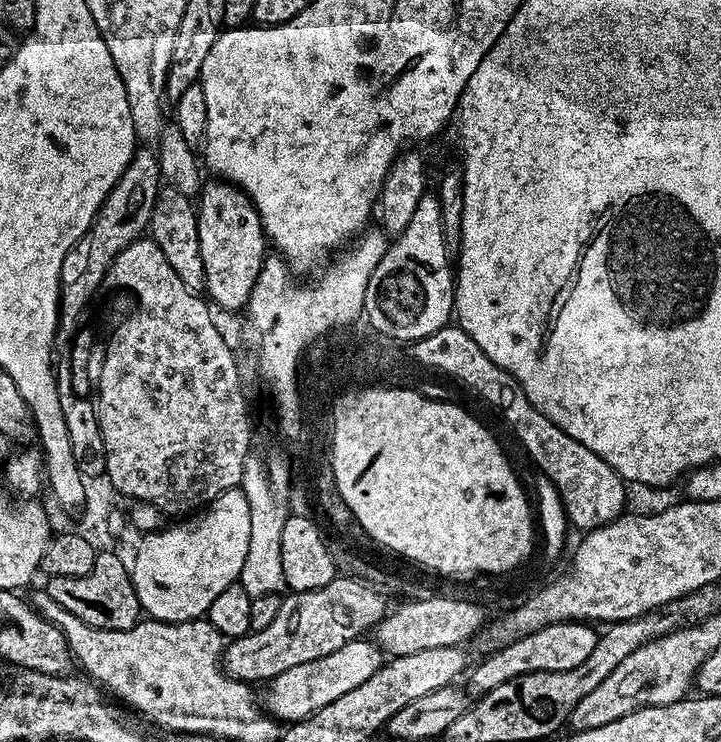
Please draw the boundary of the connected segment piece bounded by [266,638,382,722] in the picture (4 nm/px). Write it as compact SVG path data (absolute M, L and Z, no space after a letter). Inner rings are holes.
M371 639L346 642L342 650L334 650L334 654L326 654L326 658L302 662L302 666L293 666L291 670L286 670L286 674L275 676L267 685L267 711L280 722L304 720L310 714L322 710L322 706L330 706L334 698L342 698L342 694L350 694L350 690L362 686L370 674L379 670L381 663L382 653Z

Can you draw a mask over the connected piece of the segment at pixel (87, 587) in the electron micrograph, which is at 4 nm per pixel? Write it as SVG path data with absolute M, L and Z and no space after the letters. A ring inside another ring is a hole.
M101 551L94 562L94 570L82 578L47 577L46 591L58 606L70 610L82 622L102 630L126 630L133 628L142 616L138 594L132 585L129 565L124 564L112 552Z

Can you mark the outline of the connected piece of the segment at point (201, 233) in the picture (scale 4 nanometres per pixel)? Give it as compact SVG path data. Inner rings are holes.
M212 178L201 187L196 204L196 221L198 222L198 246L202 250L202 264L206 266L206 278L204 288L209 301L217 309L225 308L228 312L236 312L247 309L248 299L252 297L254 286L260 277L260 271L269 251L270 244L264 234L264 227L260 221L260 215L252 200L243 188L229 184L223 178Z

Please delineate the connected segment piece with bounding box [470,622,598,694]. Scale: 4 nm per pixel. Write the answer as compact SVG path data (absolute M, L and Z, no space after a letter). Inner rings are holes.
M565 622L562 624L548 624L525 636L519 636L502 648L497 648L480 665L473 667L470 672L472 684L477 693L483 694L494 686L506 682L510 678L518 678L527 672L557 672L570 670L574 666L582 666L586 658L594 650L598 639L598 632L588 622ZM476 668L476 669L475 669Z

